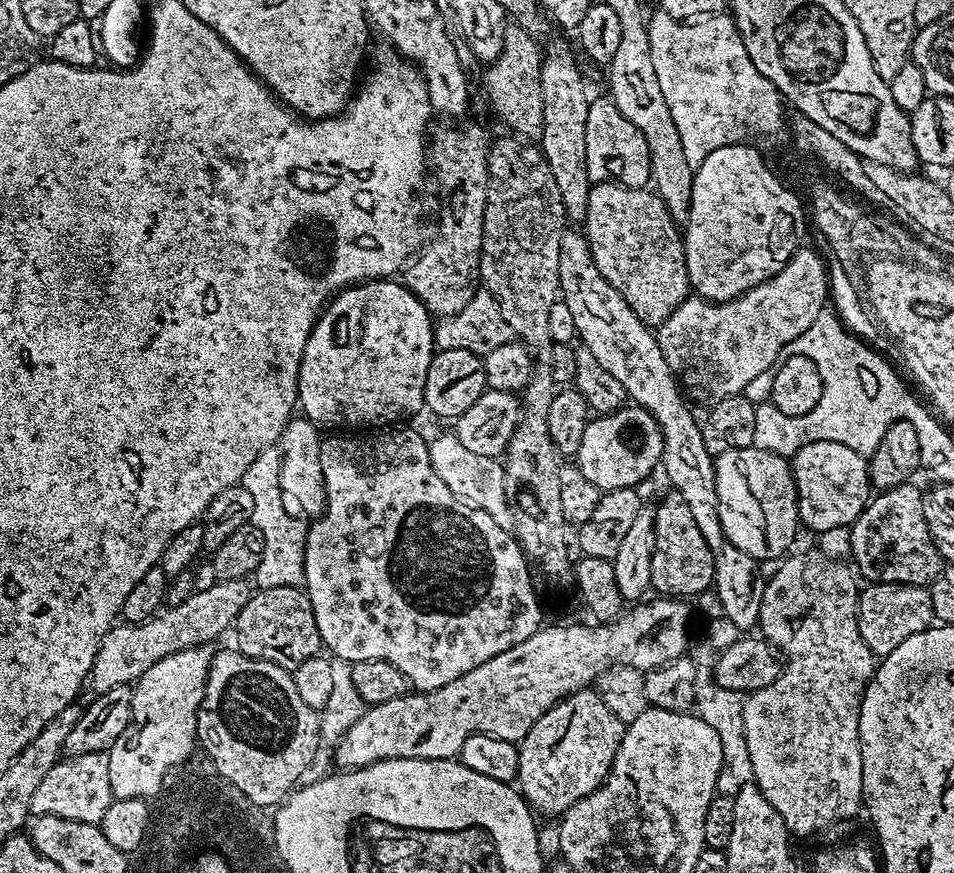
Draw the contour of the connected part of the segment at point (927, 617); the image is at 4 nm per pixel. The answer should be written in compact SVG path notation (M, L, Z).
M872 582L868 589L861 591L858 596L856 621L860 627L862 638L873 656L883 658L889 656L906 638L924 632L933 627L932 603L930 591L919 584L882 584Z

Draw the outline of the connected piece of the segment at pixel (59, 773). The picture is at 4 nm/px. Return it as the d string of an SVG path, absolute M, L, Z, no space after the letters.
M103 752L82 754L71 758L61 759L42 778L42 783L37 786L32 795L32 816L57 816L70 818L74 822L99 824L106 806L113 802L108 778L108 758Z

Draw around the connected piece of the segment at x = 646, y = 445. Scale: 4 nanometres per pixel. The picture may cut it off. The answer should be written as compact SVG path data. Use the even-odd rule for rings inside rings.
M625 406L608 416L597 415L589 419L582 434L582 442L574 457L577 468L598 486L601 493L613 492L619 488L636 488L639 480L644 480L661 463L660 451L663 437L646 409L637 406Z

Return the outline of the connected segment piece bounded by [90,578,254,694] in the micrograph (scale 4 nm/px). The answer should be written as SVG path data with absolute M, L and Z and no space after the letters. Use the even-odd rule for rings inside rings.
M244 578L217 580L210 589L201 592L193 591L181 604L174 605L169 612L167 610L161 611L151 620L146 620L142 624L117 623L102 638L100 649L92 663L90 688L92 684L93 693L99 694L108 692L112 688L123 688L131 685L139 680L140 675L146 670L150 670L150 666L154 666L154 662L162 662L162 658L166 658L170 654L178 654L182 650L211 645L210 642L215 636L222 635L227 628L229 631L235 625L236 615L242 610L242 606L246 606L246 602L251 598L254 591L253 585L251 583L248 585L248 583L249 581Z

